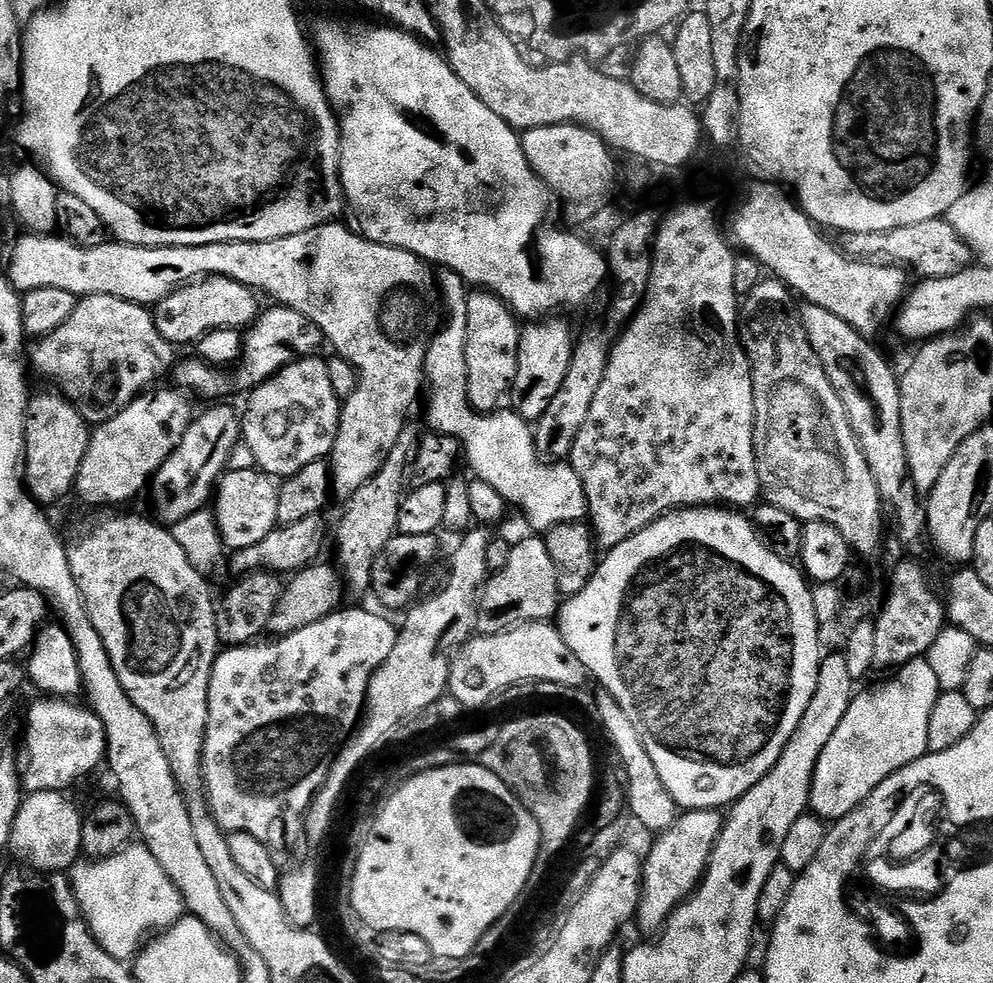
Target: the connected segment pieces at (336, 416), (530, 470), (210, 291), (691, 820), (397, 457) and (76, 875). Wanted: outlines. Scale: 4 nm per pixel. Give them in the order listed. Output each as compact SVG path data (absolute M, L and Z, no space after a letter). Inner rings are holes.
M313 354L304 357L302 360L295 360L292 364L287 364L278 374L274 374L269 380L262 382L257 388L247 393L246 400L248 400L248 405L245 406L244 412L242 408L242 444L248 447L249 454L256 459L254 461L255 467L270 477L287 478L298 474L298 470L302 470L302 466L310 466L310 462L318 462L319 460L331 457L332 447L336 441L338 426L340 425L342 400L341 397L336 396L335 390L331 388L331 379L328 377L327 363L324 360L320 361L318 357L319 355Z
M462 326L437 331L433 341L428 345L427 363L433 372L426 376L426 394L428 390L428 424L433 433L441 436L453 436L460 441L463 459L468 459L472 467L472 476L481 480L501 495L509 505L520 508L522 515L528 519L528 524L533 533L543 534L549 532L559 524L578 524L588 516L588 500L584 496L584 487L568 462L545 462L536 453L536 438L534 428L527 420L515 414L500 416L501 414L470 414L468 391L458 377L463 373L466 356L464 346L466 332Z
M209 276L183 285L154 305L154 321L158 334L173 346L195 345L208 332L235 328L244 330L258 315L257 293L228 278Z
M711 808L684 810L677 815L676 821L664 832L655 837L652 849L642 860L640 878L640 905L636 907L635 923L640 923L644 932L656 934L663 929L665 922L683 900L688 899L700 883L708 858L716 839L724 829L725 817Z
M411 426L405 427L396 444L384 458L384 465L358 491L347 497L348 509L336 528L336 562L342 583L349 593L360 596L372 586L372 567L382 554L382 550L397 535L396 523L400 513L400 502L405 495L404 471L415 461L420 447L421 433L416 433Z
M129 842L113 856L88 858L73 864L70 869L72 893L76 895L88 929L92 931L92 936L100 948L121 962L131 961L137 955L149 933L156 934L172 927L186 912L184 899L170 882L164 882L161 888L156 884L147 888L147 856L148 847L143 842ZM159 908L160 912L156 912ZM148 911L156 912L152 921L136 920L136 912L144 916Z

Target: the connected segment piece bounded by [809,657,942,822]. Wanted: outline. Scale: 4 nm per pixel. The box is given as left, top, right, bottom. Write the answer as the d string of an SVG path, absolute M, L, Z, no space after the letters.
M925 657L901 665L893 676L853 697L838 729L819 755L809 807L826 822L848 816L882 781L927 755L929 718L942 691L938 678Z

